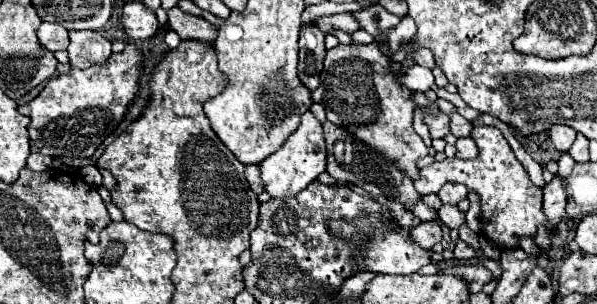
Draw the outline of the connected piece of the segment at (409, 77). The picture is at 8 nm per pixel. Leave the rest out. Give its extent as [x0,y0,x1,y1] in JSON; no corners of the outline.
[401,66,433,92]

